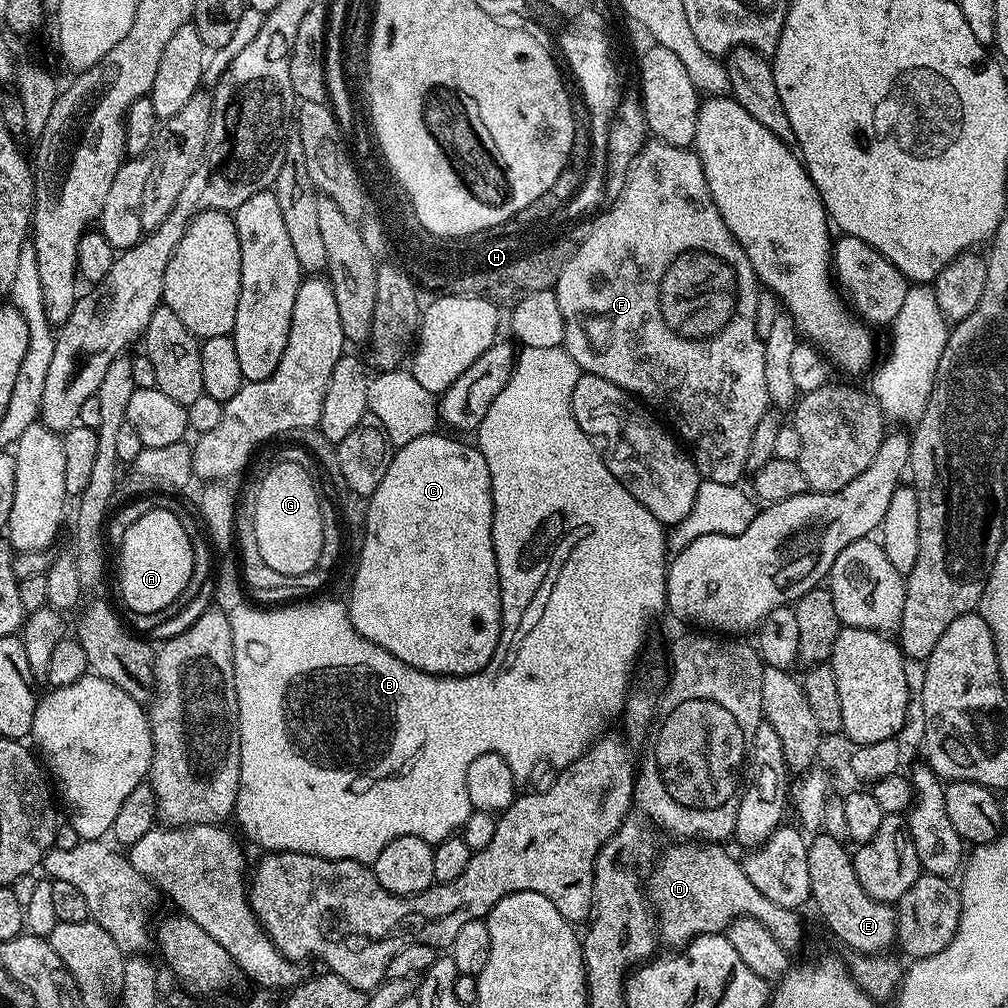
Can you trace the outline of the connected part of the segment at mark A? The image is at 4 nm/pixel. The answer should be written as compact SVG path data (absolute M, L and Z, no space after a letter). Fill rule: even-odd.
M151 508L126 530L120 553L120 596L132 612L142 618L159 614L175 604L186 590L194 570L194 550L182 522L168 509Z

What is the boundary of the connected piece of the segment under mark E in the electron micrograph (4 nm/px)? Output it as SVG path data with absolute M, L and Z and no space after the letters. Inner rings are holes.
M816 834L808 840L811 903L816 904L825 926L846 947L853 948L853 953L862 956L887 953L891 949L888 947L897 943L896 909L891 904L872 900L870 894L862 890L862 882L858 882L858 874L854 874L852 852L844 847L845 841L827 834Z

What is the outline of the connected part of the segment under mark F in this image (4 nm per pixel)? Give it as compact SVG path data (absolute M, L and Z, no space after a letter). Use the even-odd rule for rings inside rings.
M652 138L644 145L638 158L630 162L630 170L626 170L626 178L622 182L622 190L614 202L612 212L608 212L604 220L591 222L588 236L558 274L554 291L562 318L565 320L562 347L570 354L570 358L574 358L581 373L597 376L606 382L614 382L629 395L638 397L653 409L658 408L668 418L667 423L673 428L675 435L687 446L689 455L703 479L719 484L737 485L742 474L745 475L747 471L754 430L770 406L766 390L764 341L761 331L758 332L758 290L760 291L760 283L756 271L750 265L743 246L726 226L722 214L718 214L718 206L714 206L699 156L695 151L663 144L661 140Z

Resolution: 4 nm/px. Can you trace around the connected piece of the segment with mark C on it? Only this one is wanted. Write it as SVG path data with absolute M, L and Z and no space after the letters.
M429 434L403 441L399 445L401 448L397 447L393 451L386 478L382 478L382 482L378 482L378 490L367 497L368 517L364 520L364 545L360 548L360 561L352 576L352 593L346 597L346 603L358 635L382 646L382 650L394 654L394 658L423 672L429 672L431 676L469 676L488 665L500 641L500 579L492 541L492 483L486 458L482 458L479 447L472 445L471 448L460 440L436 435Z

